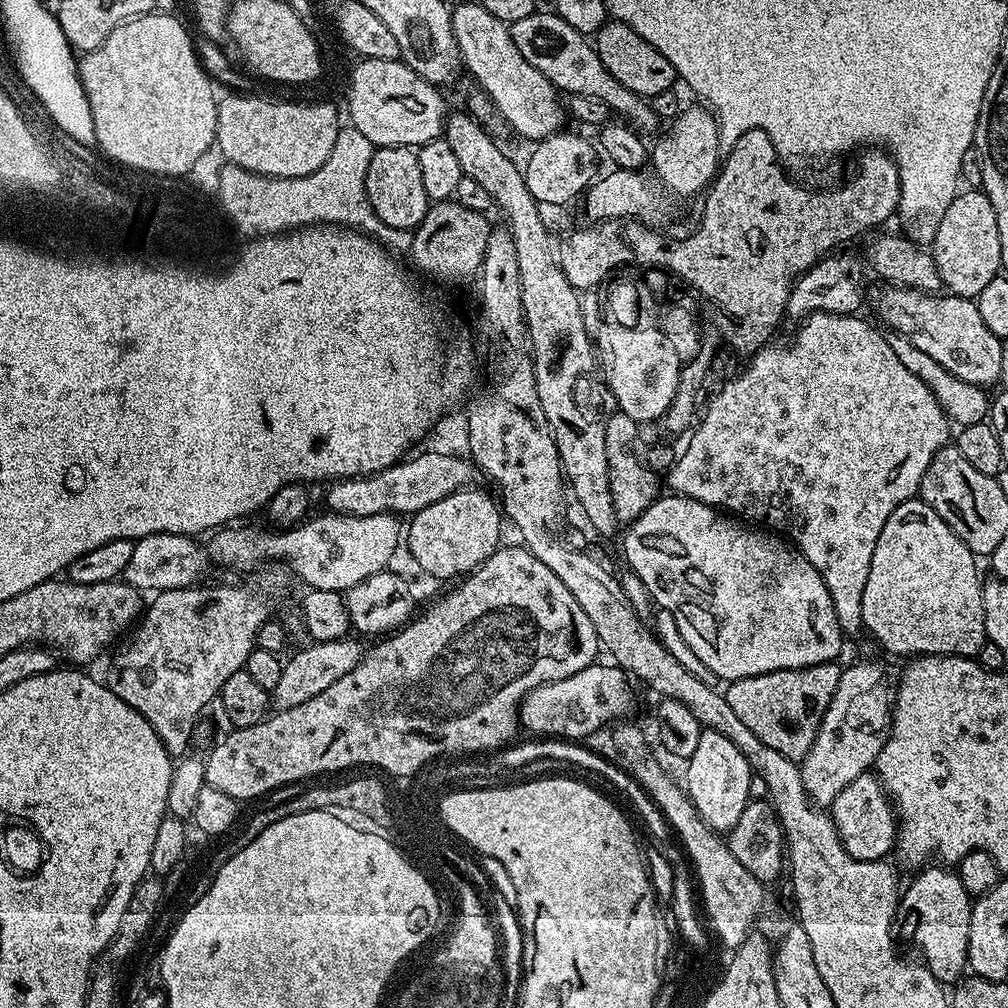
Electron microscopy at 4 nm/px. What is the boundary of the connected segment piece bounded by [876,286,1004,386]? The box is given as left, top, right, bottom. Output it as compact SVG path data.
M885 287L885 292L876 296L876 312L892 327L893 333L904 336L922 354L930 354L938 366L942 366L962 380L971 384L989 386L1000 376L1004 368L1004 348L1001 337L990 334L986 322L982 322L982 314L978 314L978 306L975 299L966 296L953 296L951 294L933 294L931 292L919 292L913 288Z

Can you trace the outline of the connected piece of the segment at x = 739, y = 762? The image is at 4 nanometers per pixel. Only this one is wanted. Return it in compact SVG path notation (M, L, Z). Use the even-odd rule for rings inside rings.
M705 730L702 738L698 738L698 746L694 754L686 762L688 768L688 784L686 791L694 802L701 818L719 834L726 834L742 818L742 810L746 810L750 794L750 778L753 776L750 762L730 742L730 738L722 738L722 734Z

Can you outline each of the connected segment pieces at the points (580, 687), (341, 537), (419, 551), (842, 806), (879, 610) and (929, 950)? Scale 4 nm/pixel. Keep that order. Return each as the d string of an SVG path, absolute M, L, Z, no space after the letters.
M597 662L586 666L586 670L578 670L578 674L570 674L570 678L562 678L558 682L550 682L530 690L520 701L518 724L521 729L529 728L537 732L540 738L559 738L562 741L580 742L583 736L592 736L600 727L620 722L632 708L632 688L628 685L629 673L615 663Z
M329 511L327 515L316 516L313 520L305 519L278 532L258 532L254 528L228 526L211 537L213 540L208 544L208 552L228 568L255 570L269 562L283 561L295 575L297 572L305 580L308 588L341 594L391 565L388 563L396 547L402 544L402 524L400 528L396 521L399 519L393 513L343 516Z
M476 486L457 490L442 498L442 502L434 502L434 506L426 506L426 510L411 517L412 525L406 528L406 548L408 544L409 554L422 571L440 580L448 580L451 576L460 578L479 568L480 563L501 547L501 505L480 490Z
M871 771L863 772L854 778L854 782L850 782L850 786L842 789L842 794L838 794L838 798L834 798L830 805L830 815L838 830L838 838L850 858L883 860L895 849L898 821L894 805Z
M913 498L902 502L890 518L886 518L886 526L882 526L882 534L878 534L878 546L874 546L874 554L870 558L870 574L866 577L866 590L862 590L862 622L863 631L869 632L882 647L888 652L893 652L896 656L903 658L915 658L918 656L967 656L976 658L982 650L985 641L988 639L986 634L986 622L984 621L984 584L980 580L980 572L976 569L978 558L969 550L968 544L938 518L938 514L928 505L925 500Z
M925 866L915 873L912 881L907 881L903 889L899 915L904 920L904 932L912 936L914 943L920 947L923 963L934 974L934 978L945 986L952 986L965 975L968 968L968 939L970 938L970 914L974 903L973 897L968 895L966 886L962 886L960 877L948 866Z

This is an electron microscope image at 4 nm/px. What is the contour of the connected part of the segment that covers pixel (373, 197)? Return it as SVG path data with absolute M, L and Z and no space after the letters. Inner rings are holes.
M402 146L377 147L370 158L370 170L366 170L366 198L370 198L374 214L378 214L386 226L401 230L416 229L430 207L416 152Z

